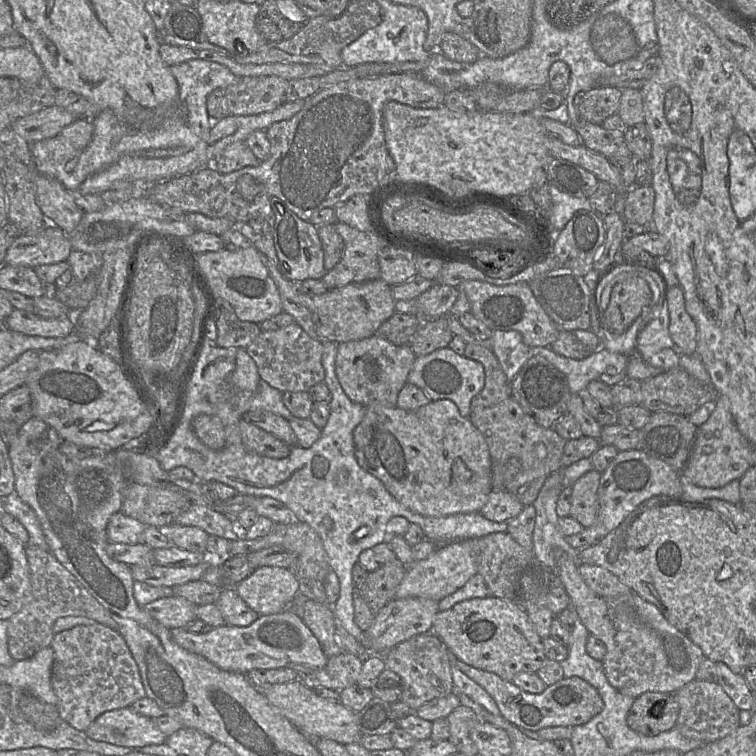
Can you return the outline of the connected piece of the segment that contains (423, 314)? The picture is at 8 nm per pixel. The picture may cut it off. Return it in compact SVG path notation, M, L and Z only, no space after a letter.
M434 283L416 298L417 314L422 319L444 317L458 298L457 287Z

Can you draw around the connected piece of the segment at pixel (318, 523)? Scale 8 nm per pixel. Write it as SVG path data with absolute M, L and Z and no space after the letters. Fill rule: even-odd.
M326 342L323 344L322 366L324 368L324 383L330 392L330 413L325 426L321 429L319 438L309 448L301 448L298 445L292 446L287 457L281 459L269 458L248 451L242 441L238 424L224 426L226 450L213 451L205 446L198 438L194 439L189 435L185 424L181 430L175 430L166 445L154 453L154 457L161 468L168 472L173 468L184 466L190 469L200 482L218 481L234 488L239 494L252 495L257 497L271 497L282 502L296 516L297 520L309 525L320 537L323 547L328 556L330 568L335 572L340 583L340 595L337 601L330 606L336 618L351 635L363 643L365 631L362 631L354 620L354 582L352 578L353 566L358 562L362 551L374 547L386 541L386 524L395 516L402 516L410 523L419 525L427 539L431 540L436 547L444 546L454 541L479 538L491 533L507 532L506 522L493 522L486 519L479 512L460 513L442 517L424 516L415 513L399 503L385 488L382 482L363 470L357 463L354 450L353 432L364 416L365 407L351 401L343 391L336 373L335 358L337 345L339 343ZM324 517L330 517L333 521L333 528L326 529L323 525ZM360 527L367 527L368 534L356 538L356 532Z

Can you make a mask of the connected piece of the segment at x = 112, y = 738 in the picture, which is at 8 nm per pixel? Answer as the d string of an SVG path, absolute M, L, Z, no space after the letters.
M129 707L103 713L85 733L93 740L122 747L162 744L168 737L157 728L153 719L138 714Z

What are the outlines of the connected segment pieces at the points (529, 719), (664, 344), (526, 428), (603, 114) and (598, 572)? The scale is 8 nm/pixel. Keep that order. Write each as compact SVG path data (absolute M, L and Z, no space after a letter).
M449 652L451 665L482 686L495 700L501 715L517 727L538 731L547 727L574 727L589 722L604 708L604 702L595 687L582 678L573 676L547 686L540 694L533 694L502 679L495 673L475 668Z
M665 294L666 300L663 304L659 314L645 326L640 329L637 338L636 354L642 359L649 359L662 349L673 348L674 342L669 334L669 312L667 303L667 294Z
M512 397L493 406L477 407L471 411L468 419L484 437L491 464L505 463L511 457L520 458L521 471L508 484L505 491L514 494L524 507L533 504L550 474L562 471L563 448L567 440L554 428L545 428L537 424Z
M610 86L587 91L577 107L579 118L602 125L605 119L618 113L621 95L621 89Z
M579 564L578 569L588 587L600 597L617 597L631 592L627 585L604 567Z

